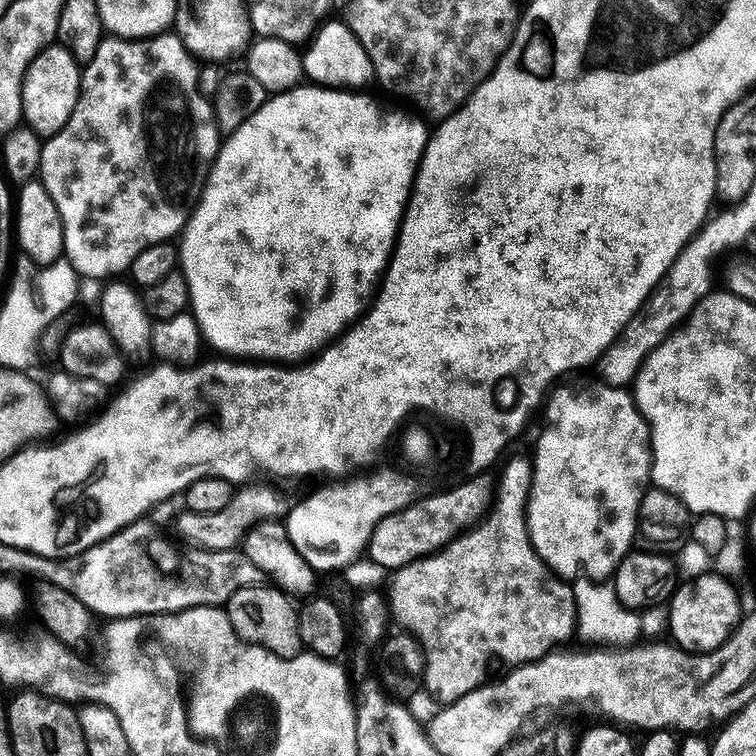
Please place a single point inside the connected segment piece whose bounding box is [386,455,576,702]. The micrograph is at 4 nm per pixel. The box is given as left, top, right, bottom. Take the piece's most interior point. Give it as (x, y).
(487, 595)

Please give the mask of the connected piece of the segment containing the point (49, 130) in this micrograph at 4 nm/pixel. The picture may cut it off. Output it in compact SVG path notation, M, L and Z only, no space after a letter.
M53 42L41 50L30 62L22 82L23 123L31 128L37 136L47 138L58 134L66 122L70 122L70 114L74 114L74 106L80 97L80 74L82 65L70 54L70 50L59 42Z

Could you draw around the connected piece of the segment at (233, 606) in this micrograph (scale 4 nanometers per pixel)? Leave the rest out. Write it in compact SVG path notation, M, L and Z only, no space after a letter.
M263 583L254 585L253 588L243 588L238 590L233 596L228 599L226 611L232 619L236 633L247 640L250 644L257 644L267 650L267 652L277 652L279 656L294 656L301 651L300 643L305 643L306 636L302 631L302 616L292 603L293 597L289 593L275 587L267 586L264 588Z

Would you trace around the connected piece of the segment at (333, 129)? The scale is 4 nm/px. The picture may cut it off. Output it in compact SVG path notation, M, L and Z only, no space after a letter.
M304 87L269 95L265 104L221 143L216 161L208 172L208 181L201 188L200 199L196 201L178 240L178 268L188 283L190 311L196 317L201 337L220 351L217 353L232 358L251 358L256 362L300 362L328 348L364 315L392 259L400 221L404 218L408 197L412 195L416 169L428 144L430 132L424 129L423 119L415 120L404 112L383 112L370 97L364 96L368 94L356 90Z

